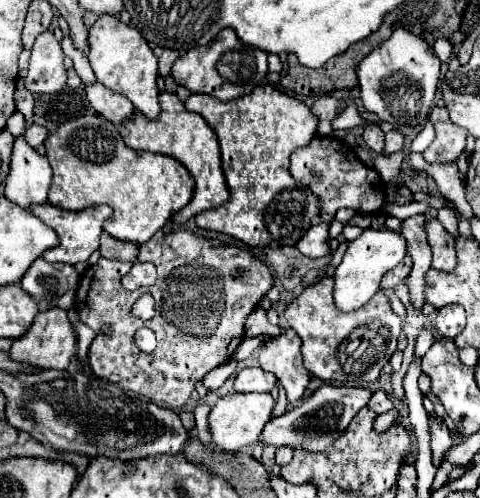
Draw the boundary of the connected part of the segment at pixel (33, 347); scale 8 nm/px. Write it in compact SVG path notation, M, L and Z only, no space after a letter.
M56 306L56 308L50 308L46 312L38 312L32 328L20 340L14 340L10 356L12 356L12 360L36 364L38 368L44 368L44 370L68 368L70 360L76 356L76 330L68 320L66 310Z

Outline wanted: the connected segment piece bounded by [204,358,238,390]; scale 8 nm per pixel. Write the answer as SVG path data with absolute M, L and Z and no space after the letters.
M234 358L228 360L226 364L214 368L212 372L208 372L208 374L204 376L204 386L206 386L208 390L216 390L216 388L220 388L220 386L222 386L222 384L236 372L236 368L238 368L238 362L236 362Z

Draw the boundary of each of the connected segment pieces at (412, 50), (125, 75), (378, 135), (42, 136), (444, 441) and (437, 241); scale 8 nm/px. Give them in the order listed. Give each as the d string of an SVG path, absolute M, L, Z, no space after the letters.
M400 28L356 66L356 78L362 104L368 112L378 114L382 122L390 122L394 126L418 126L426 122L434 100L440 78L440 60L432 48L420 40L420 36Z
M104 14L92 24L88 32L88 46L90 46L88 60L96 74L96 80L102 82L106 88L126 96L138 112L142 112L150 120L152 118L156 120L160 114L158 86L156 86L158 64L144 36L136 28L122 24L116 16Z
M366 124L362 138L376 156L384 156L384 132L380 130L380 124Z
M32 124L26 132L24 132L24 138L28 140L28 144L30 146L38 146L38 144L42 144L46 138L48 138L48 130L44 128L44 126L38 126L38 124Z
M424 398L424 408L428 412L428 420L430 420L430 448L432 448L432 464L438 470L444 462L444 454L454 446L452 442L452 432L448 430L446 422L434 412L434 404Z
M434 218L426 222L426 234L432 248L432 268L442 272L452 272L456 268L456 242L444 230L444 226Z

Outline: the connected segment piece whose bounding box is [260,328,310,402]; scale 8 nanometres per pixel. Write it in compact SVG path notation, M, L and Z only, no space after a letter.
M292 328L260 346L260 366L278 378L288 402L298 402L310 382L310 372L302 366L300 346L302 340Z

